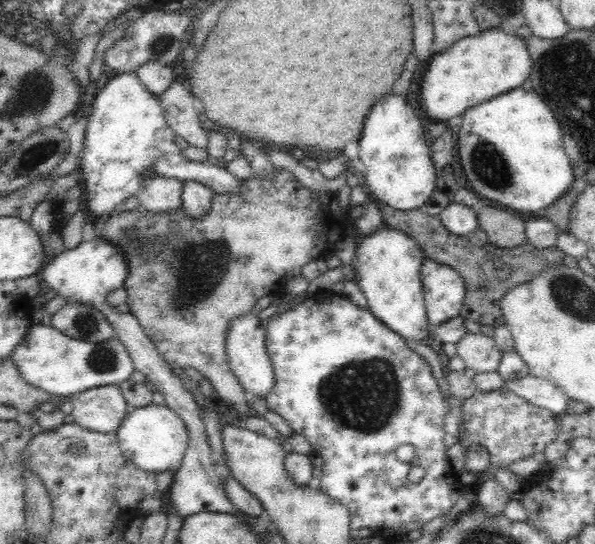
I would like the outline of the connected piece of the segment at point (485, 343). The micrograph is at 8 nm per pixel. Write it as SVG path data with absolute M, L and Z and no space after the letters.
M468 331L455 346L456 355L464 361L467 370L481 373L495 371L499 367L502 352L491 336Z

